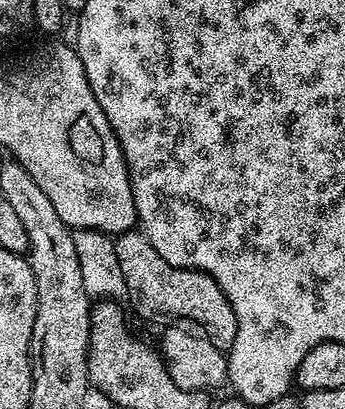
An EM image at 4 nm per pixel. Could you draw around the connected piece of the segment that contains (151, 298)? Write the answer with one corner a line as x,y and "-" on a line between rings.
128,229
127,233
118,235
114,239
115,251
117,252
117,264
121,264
121,276
127,285
126,293
131,294
131,306
143,318
167,318
163,320
186,320
196,327
202,328
211,337
213,344
221,351
231,349
233,340
237,336
237,316
217,280
209,276
203,270
190,270
174,266
157,256
157,248
149,244
149,240
138,229

